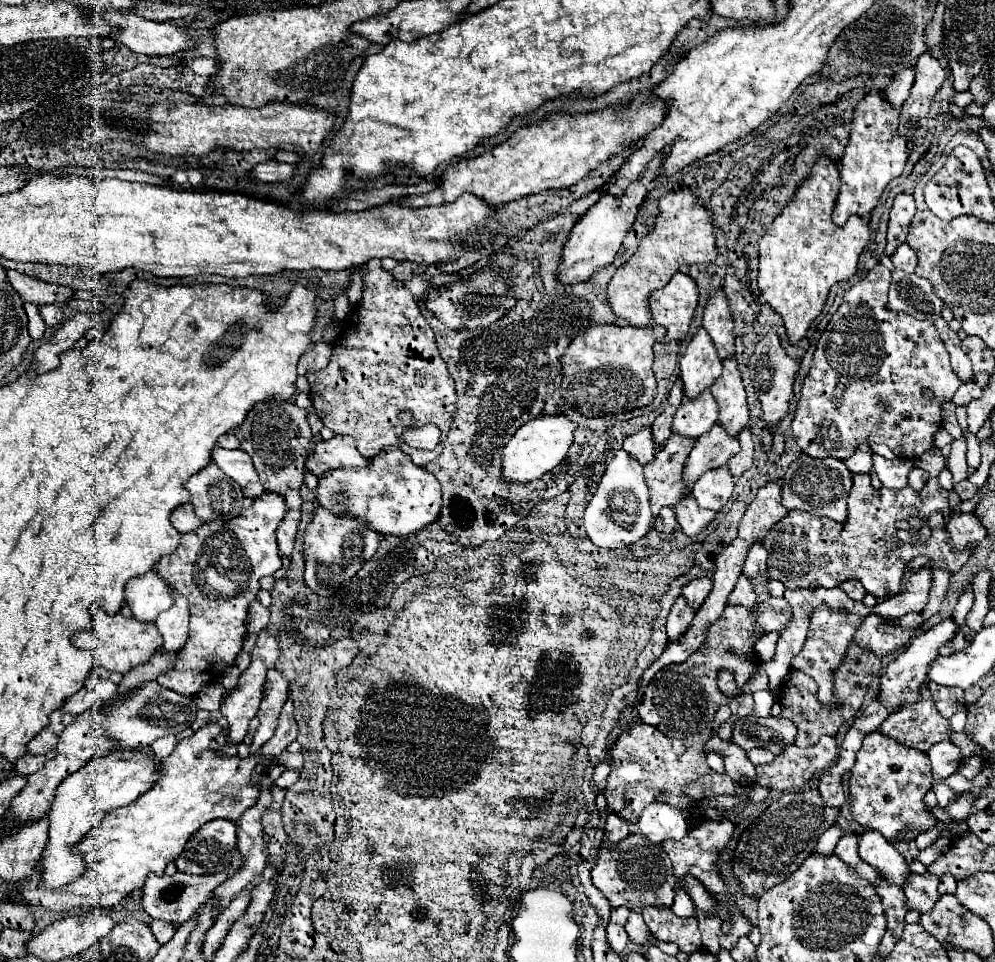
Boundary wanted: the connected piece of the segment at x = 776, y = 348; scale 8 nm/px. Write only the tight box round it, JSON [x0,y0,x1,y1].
[749,332,799,428]

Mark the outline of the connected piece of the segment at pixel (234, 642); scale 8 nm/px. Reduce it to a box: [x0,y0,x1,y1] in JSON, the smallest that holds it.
[155,492,287,696]

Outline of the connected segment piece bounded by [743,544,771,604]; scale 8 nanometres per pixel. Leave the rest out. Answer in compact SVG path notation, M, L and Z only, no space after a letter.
M761 544L749 548L747 560L743 564L743 574L751 580L751 586L755 588L757 604L761 604L763 600L767 600L767 596L771 596L769 590L765 588L765 582L771 580L767 576L767 550Z

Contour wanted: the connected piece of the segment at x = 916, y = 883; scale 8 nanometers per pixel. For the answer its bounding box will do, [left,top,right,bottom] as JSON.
[903,874,939,912]

